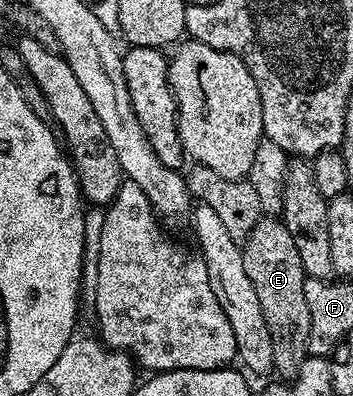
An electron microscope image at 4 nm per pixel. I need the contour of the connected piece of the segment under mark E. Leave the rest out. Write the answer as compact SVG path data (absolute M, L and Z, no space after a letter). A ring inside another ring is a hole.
M263 215L256 226L252 226L241 250L244 271L252 281L256 298L260 298L260 310L264 310L264 322L268 322L268 330L272 334L273 371L282 375L279 377L292 378L307 358L306 347L310 333L308 298L304 298L308 277L300 262L296 242L292 242L292 234L288 234L281 219Z

